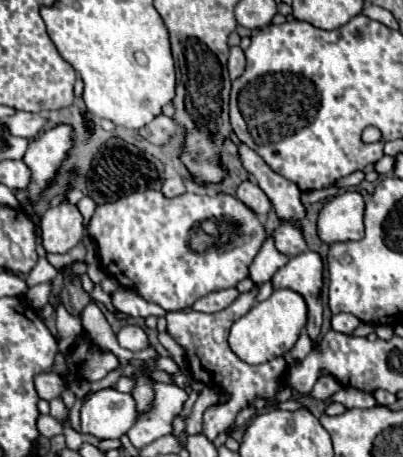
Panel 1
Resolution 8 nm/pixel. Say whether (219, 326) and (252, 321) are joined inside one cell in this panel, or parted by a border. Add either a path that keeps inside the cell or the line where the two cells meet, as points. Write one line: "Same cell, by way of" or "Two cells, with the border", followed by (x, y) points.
Two cells, with the border (256, 301), (247, 314), (235, 320), (233, 325), (230, 325), (228, 335), (228, 343), (231, 350), (243, 362), (247, 362)

